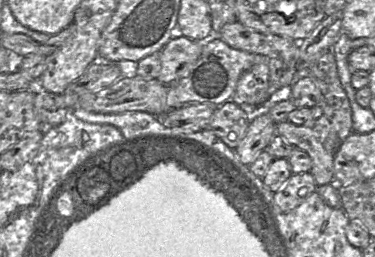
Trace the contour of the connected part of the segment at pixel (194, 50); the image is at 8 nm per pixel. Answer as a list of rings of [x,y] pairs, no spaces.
[[[185,36],[171,38],[160,51],[161,70],[157,79],[171,84],[185,77],[202,54],[202,43]]]

